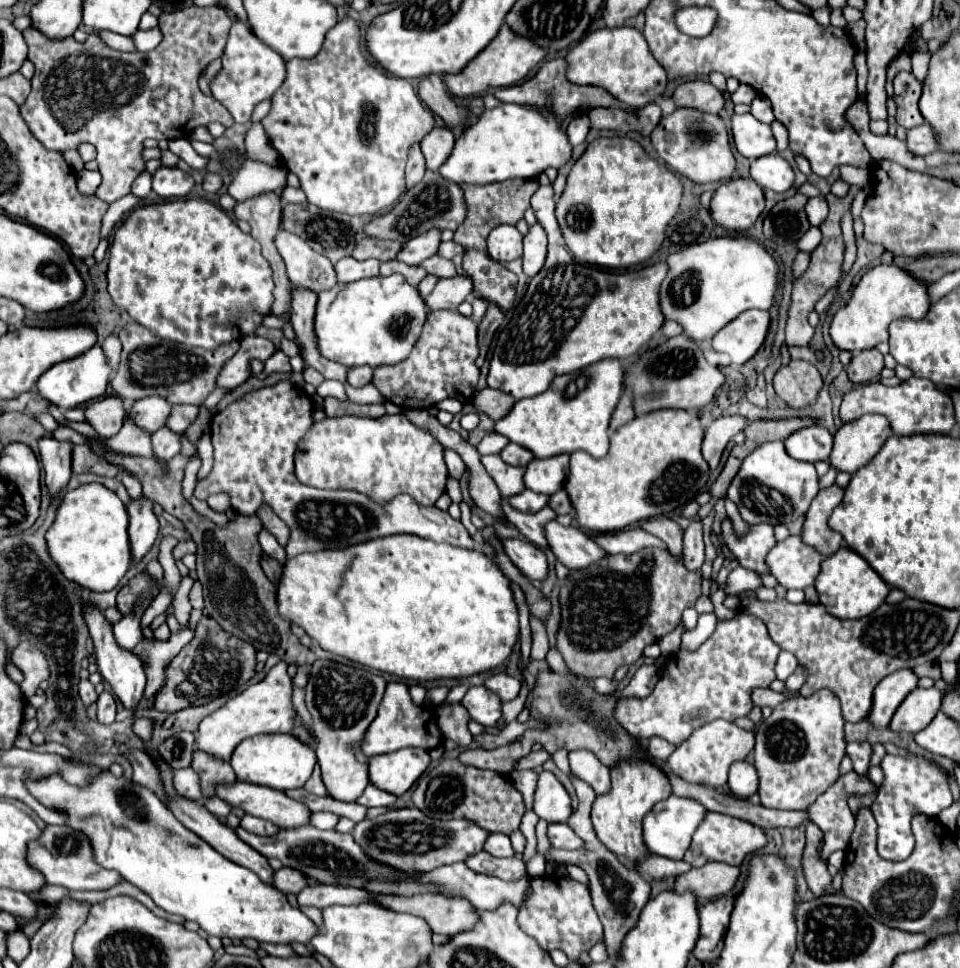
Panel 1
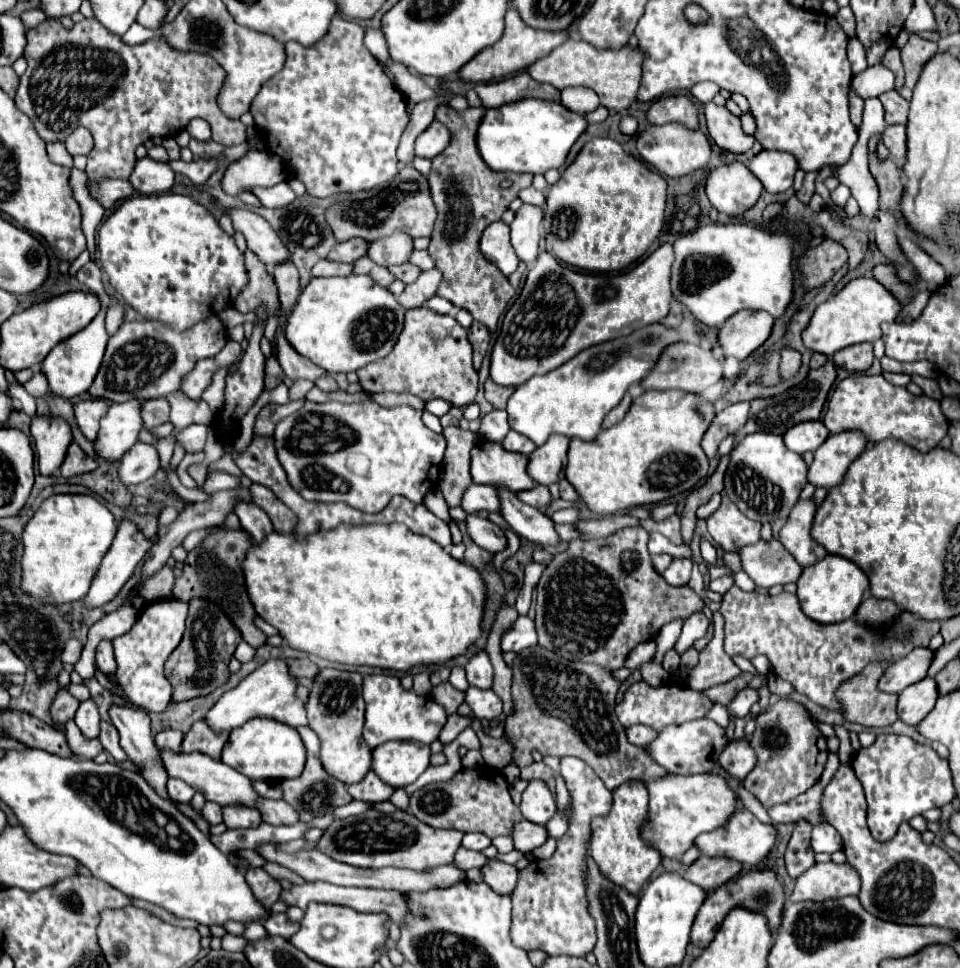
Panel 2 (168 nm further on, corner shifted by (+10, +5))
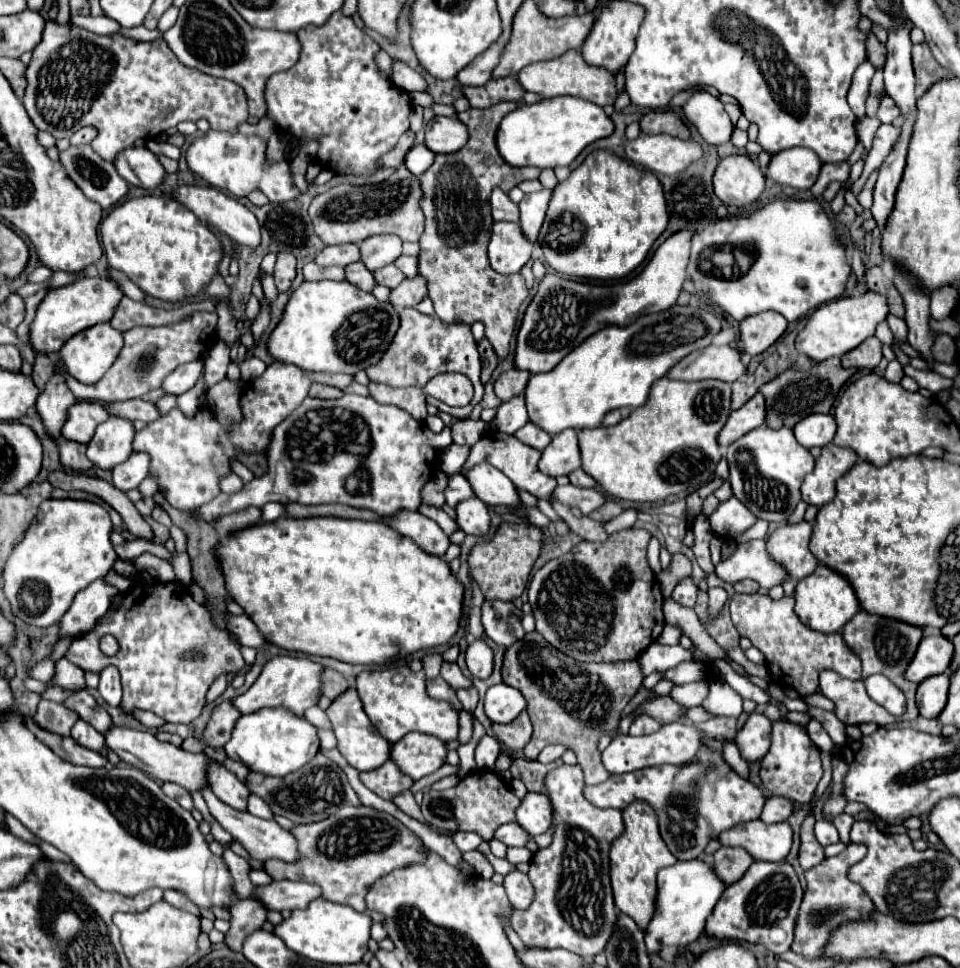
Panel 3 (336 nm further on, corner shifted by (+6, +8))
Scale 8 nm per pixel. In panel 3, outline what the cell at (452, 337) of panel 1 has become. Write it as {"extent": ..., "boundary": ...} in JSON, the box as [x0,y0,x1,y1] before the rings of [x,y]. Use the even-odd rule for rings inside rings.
{"extent":[365,308,483,418],"boundary":[[[401,308],[399,316],[401,316],[401,326],[399,326],[387,354],[375,366],[365,368],[369,380],[387,384],[393,388],[401,388],[401,386],[423,388],[439,372],[461,372],[473,382],[475,394],[473,394],[471,402],[463,408],[451,408],[451,406],[443,404],[441,400],[431,398],[431,404],[437,406],[441,412],[447,412],[455,418],[467,418],[471,414],[473,406],[479,404],[483,398],[483,384],[479,380],[481,360],[479,360],[479,352],[477,352],[477,342],[471,334],[469,326],[467,324],[445,324],[439,318],[421,314],[415,308]]]}

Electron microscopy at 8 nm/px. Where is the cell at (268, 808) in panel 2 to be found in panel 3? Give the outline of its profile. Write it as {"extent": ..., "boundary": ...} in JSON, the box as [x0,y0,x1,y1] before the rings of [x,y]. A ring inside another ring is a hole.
{"extent":[249,794,273,818],"boundary":[[[251,794],[249,796],[249,812],[255,814],[255,816],[261,816],[261,818],[273,818],[273,812],[271,812],[271,806],[257,794]]]}

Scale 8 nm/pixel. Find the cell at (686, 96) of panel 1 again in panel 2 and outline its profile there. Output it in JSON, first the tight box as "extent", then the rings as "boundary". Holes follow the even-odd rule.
{"extent":[647,97,699,129],"boundary":[[[661,97],[661,99],[657,99],[647,111],[647,121],[651,125],[665,125],[667,121],[677,121],[681,125],[687,125],[689,129],[699,127],[697,109],[687,97]]]}

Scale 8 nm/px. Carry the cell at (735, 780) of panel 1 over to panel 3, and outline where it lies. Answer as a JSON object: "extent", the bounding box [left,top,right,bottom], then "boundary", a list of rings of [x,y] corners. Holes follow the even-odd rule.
{"extent":[735,712,771,764],"boundary":[[[753,712],[747,724],[735,736],[735,744],[741,752],[741,758],[749,764],[761,760],[769,750],[769,734],[771,734],[771,720],[767,720],[759,712]]]}

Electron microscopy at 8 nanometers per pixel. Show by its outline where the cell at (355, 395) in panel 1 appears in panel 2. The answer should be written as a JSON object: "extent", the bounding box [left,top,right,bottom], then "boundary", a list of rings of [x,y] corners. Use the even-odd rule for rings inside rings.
{"extent":[273,263,299,313],"boundary":[[[281,263],[273,267],[273,281],[277,285],[279,301],[285,313],[291,313],[297,297],[299,297],[299,273],[293,263]]]}

